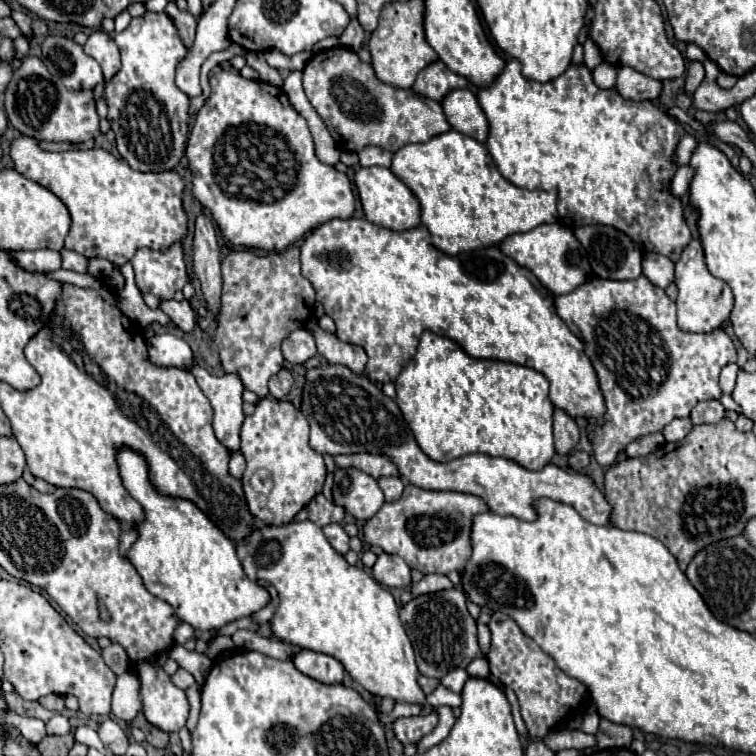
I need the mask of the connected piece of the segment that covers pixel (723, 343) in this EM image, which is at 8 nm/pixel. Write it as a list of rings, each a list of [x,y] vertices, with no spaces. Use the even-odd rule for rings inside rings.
[[[644,275],[632,281],[592,277],[572,293],[558,295],[554,299],[554,307],[568,329],[572,329],[582,339],[584,353],[598,375],[606,403],[606,413],[602,415],[604,423],[588,419],[586,433],[594,449],[594,459],[604,469],[618,461],[618,455],[624,453],[628,443],[636,441],[638,437],[662,431],[676,417],[688,417],[692,407],[700,401],[720,399],[720,369],[728,363],[736,363],[736,347],[722,329],[716,329],[708,335],[680,331],[676,325],[676,303]]]

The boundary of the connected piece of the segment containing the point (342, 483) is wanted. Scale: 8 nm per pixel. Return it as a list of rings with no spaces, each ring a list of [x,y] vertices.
[[[336,469],[332,487],[334,505],[342,507],[354,519],[370,519],[384,505],[384,493],[376,479],[358,469]]]

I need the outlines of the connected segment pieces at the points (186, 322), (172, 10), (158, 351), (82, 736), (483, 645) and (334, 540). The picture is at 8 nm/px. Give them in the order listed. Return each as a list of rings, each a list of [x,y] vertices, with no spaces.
[[[162,301],[160,309],[170,315],[170,319],[184,331],[184,333],[192,333],[194,331],[194,311],[188,305],[188,301]]]
[[[168,1],[164,13],[174,21],[176,29],[178,29],[178,33],[182,37],[182,43],[186,47],[190,47],[192,41],[194,41],[194,33],[196,33],[196,17],[190,15],[188,11],[180,11],[174,1]]]
[[[164,333],[146,339],[148,361],[152,365],[162,367],[176,367],[176,369],[190,369],[192,367],[192,349],[188,343],[176,335]]]
[[[82,725],[82,727],[76,729],[76,741],[84,743],[84,745],[88,745],[88,747],[94,747],[94,749],[98,749],[98,751],[104,751],[104,745],[102,745],[102,741],[98,739],[98,733],[96,733],[94,729],[86,727],[86,725]]]
[[[478,623],[478,639],[480,639],[480,655],[486,659],[488,647],[490,647],[490,629],[484,623]]]
[[[330,523],[326,527],[322,527],[324,531],[324,537],[328,539],[328,543],[340,553],[340,555],[346,555],[350,551],[350,545],[348,545],[348,535],[346,531],[338,525],[338,523]]]

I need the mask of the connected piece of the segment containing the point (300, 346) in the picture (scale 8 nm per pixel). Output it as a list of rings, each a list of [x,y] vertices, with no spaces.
[[[296,329],[294,333],[290,333],[284,341],[282,341],[282,355],[286,361],[300,365],[306,359],[316,355],[316,343],[314,343],[314,335],[306,329]]]

